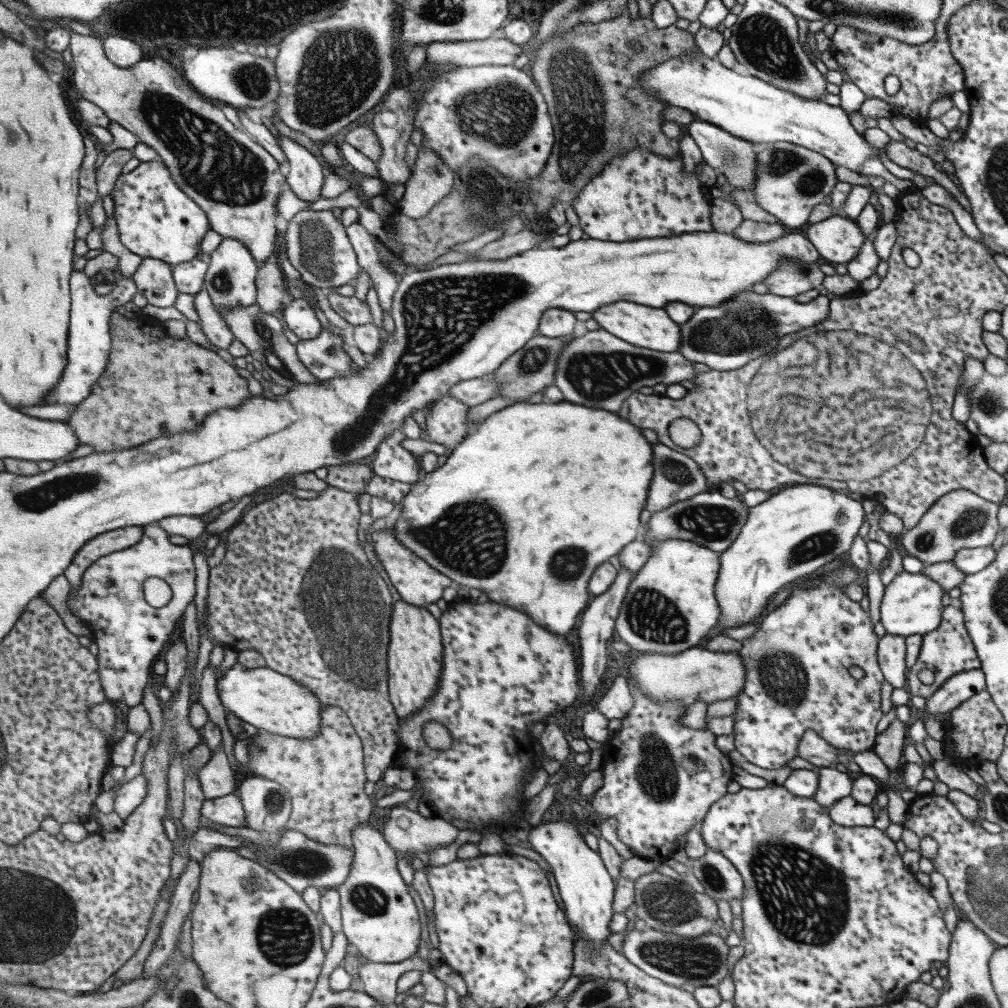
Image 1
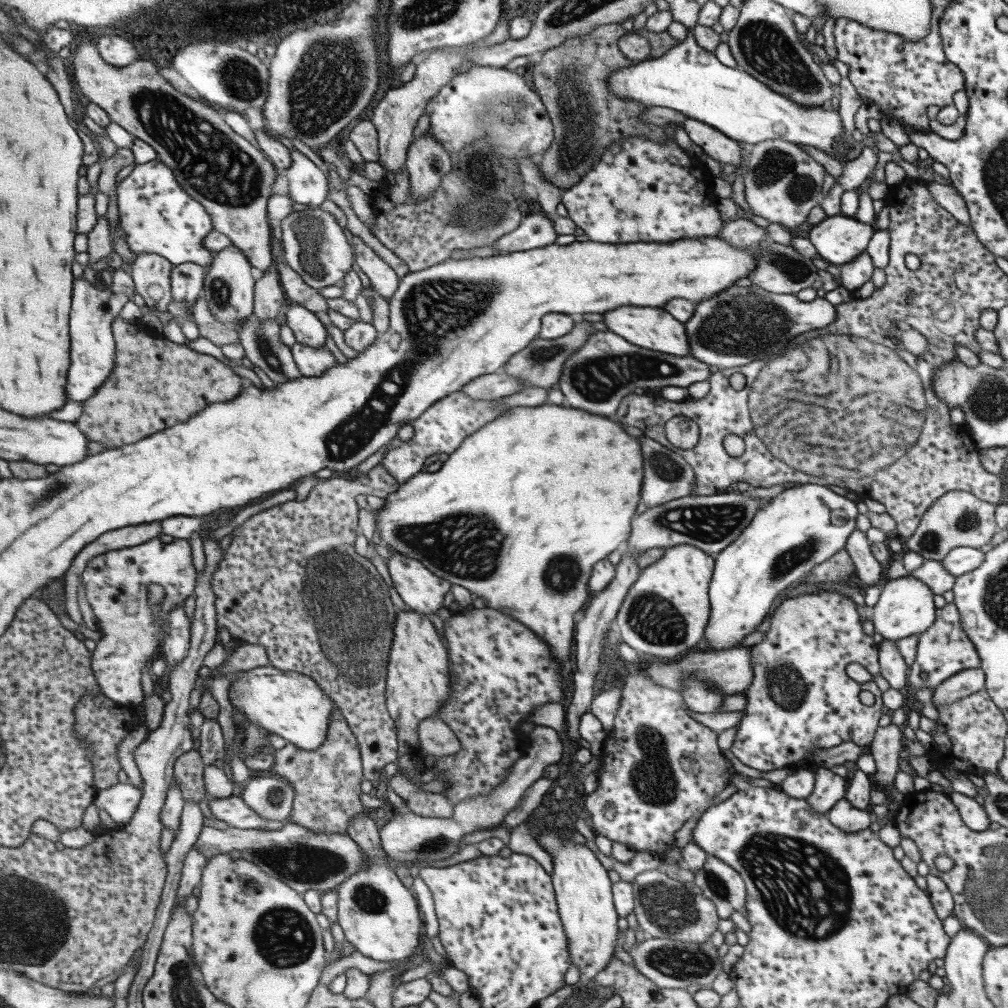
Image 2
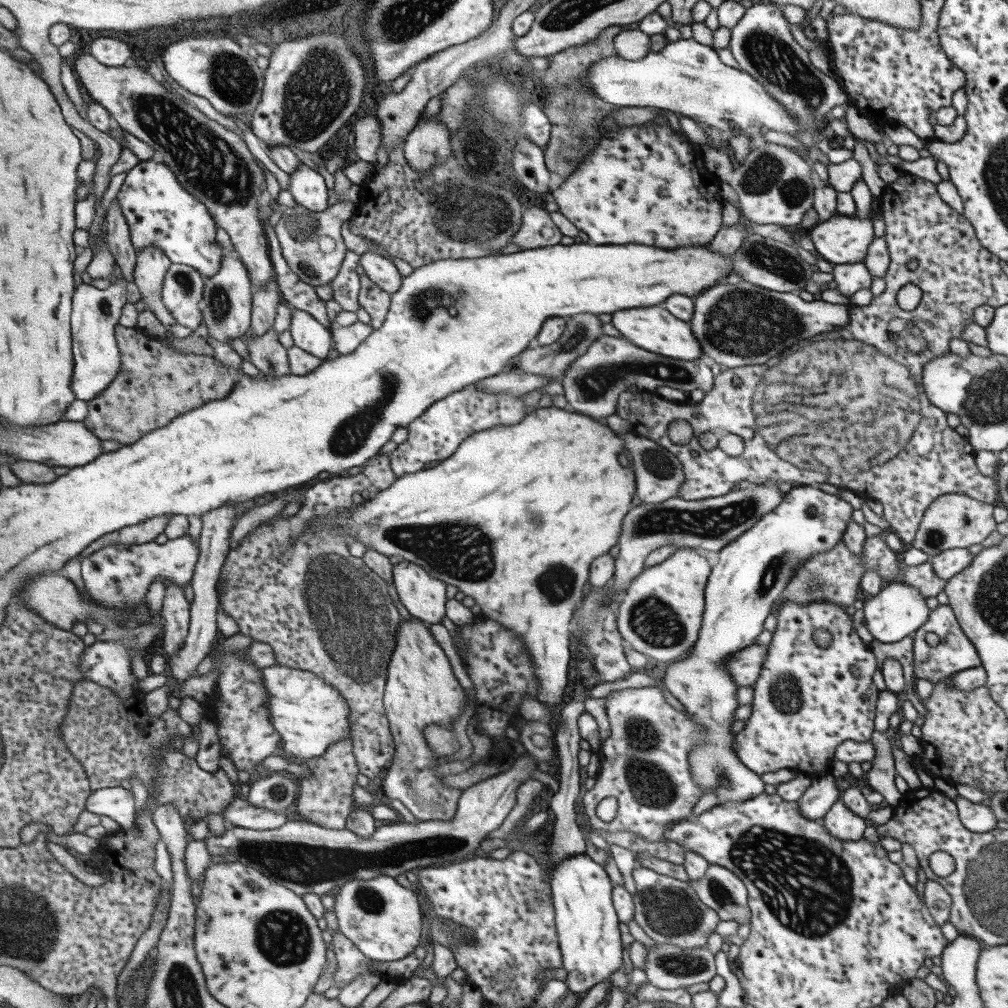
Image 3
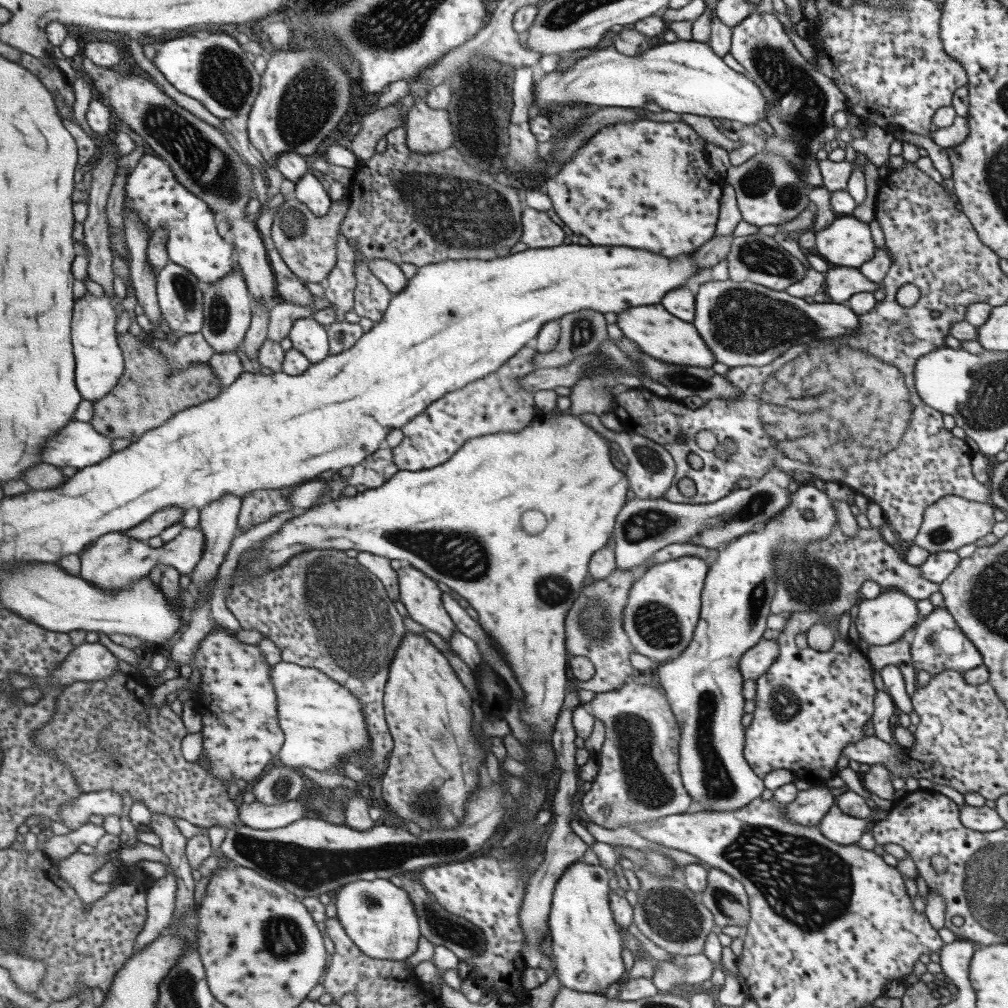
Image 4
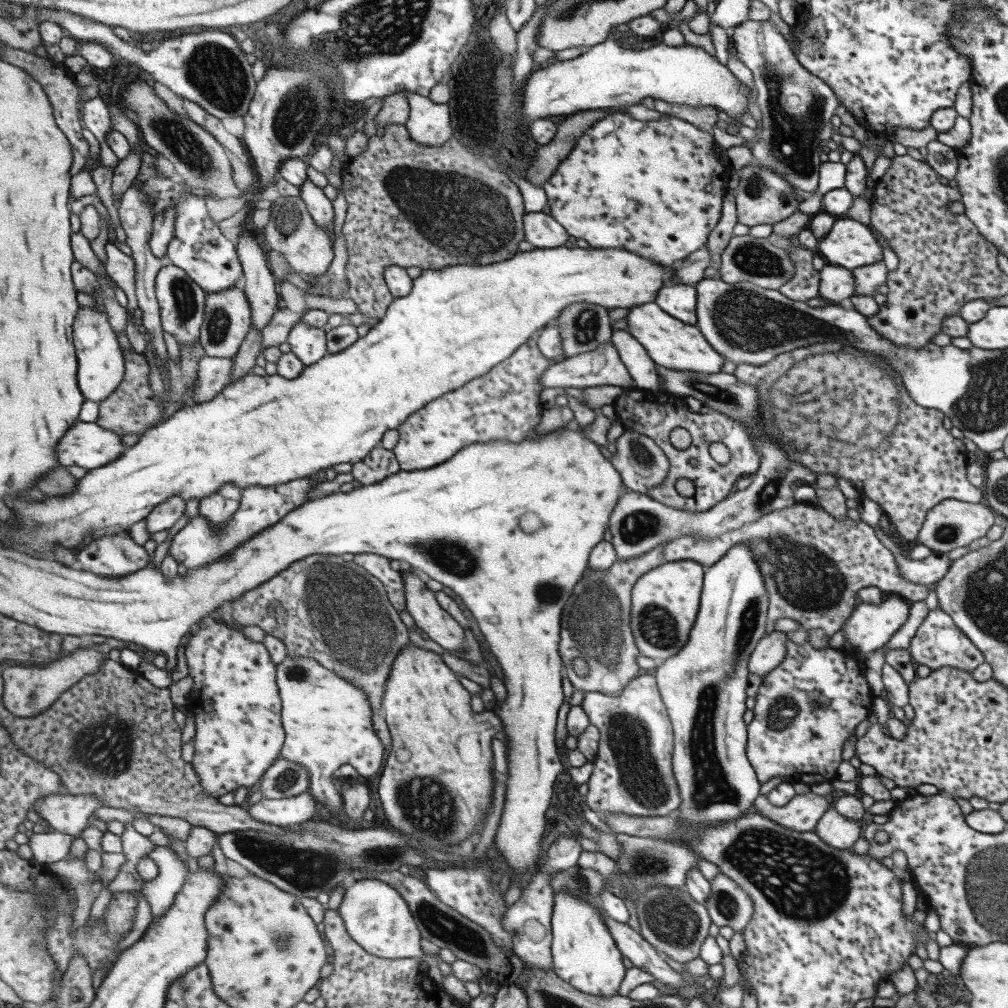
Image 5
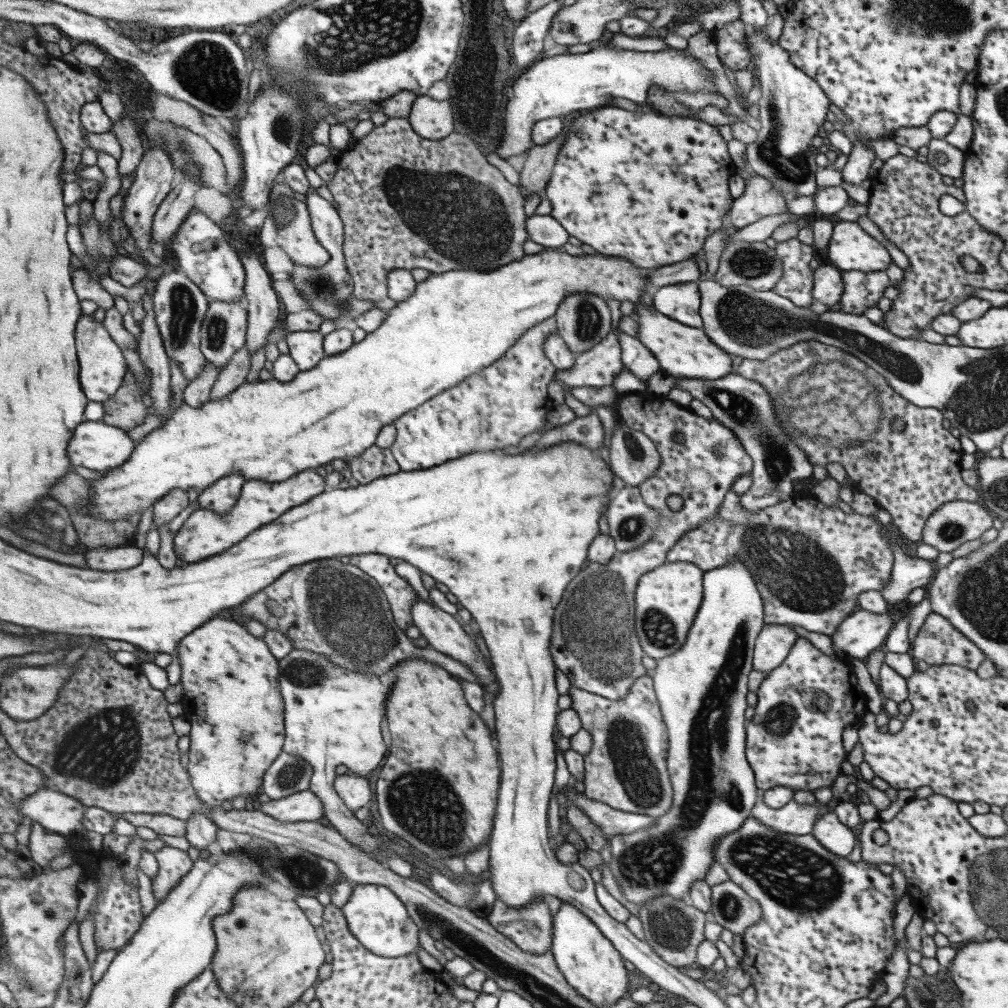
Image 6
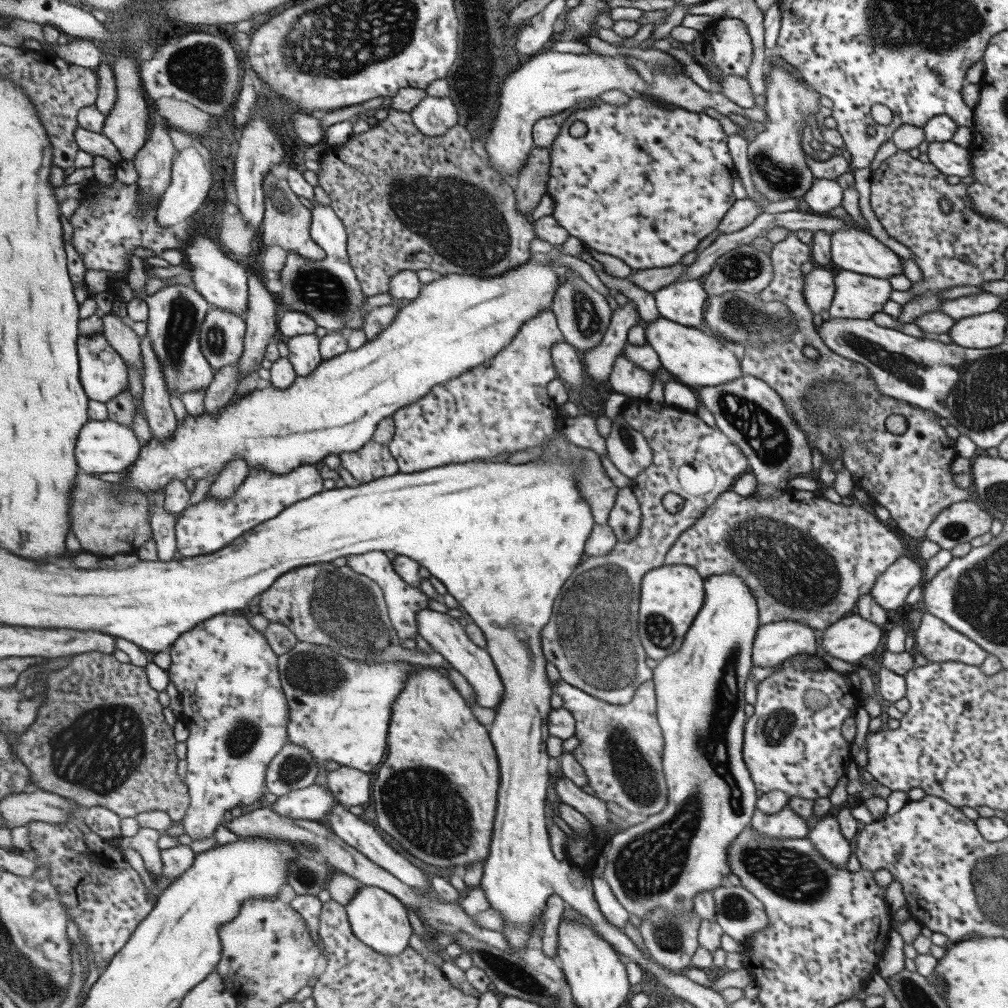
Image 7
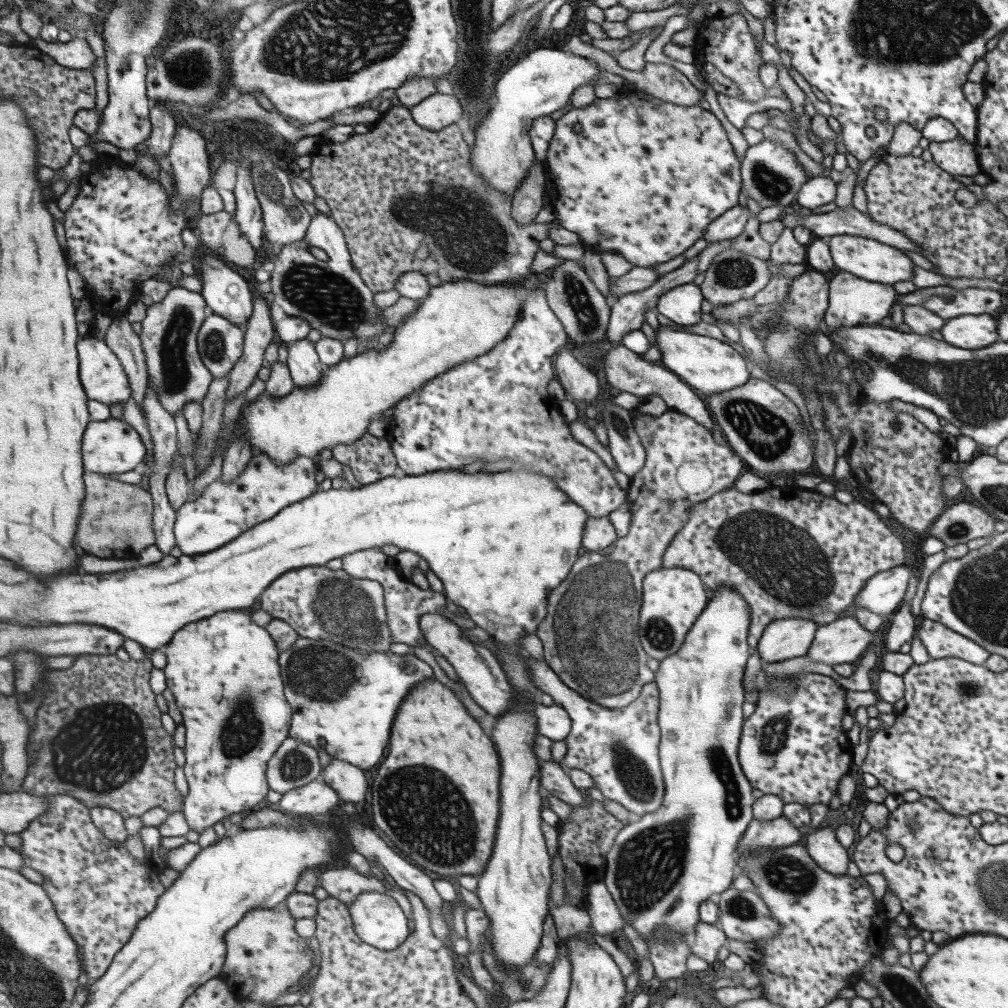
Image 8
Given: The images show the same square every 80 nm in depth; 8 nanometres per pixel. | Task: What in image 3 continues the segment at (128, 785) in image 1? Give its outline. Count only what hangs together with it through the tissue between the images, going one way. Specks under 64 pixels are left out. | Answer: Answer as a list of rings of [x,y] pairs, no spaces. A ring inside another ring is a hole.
[[[121,786],[92,791],[86,810],[114,819],[124,830],[134,826],[136,821],[136,796],[134,791]]]

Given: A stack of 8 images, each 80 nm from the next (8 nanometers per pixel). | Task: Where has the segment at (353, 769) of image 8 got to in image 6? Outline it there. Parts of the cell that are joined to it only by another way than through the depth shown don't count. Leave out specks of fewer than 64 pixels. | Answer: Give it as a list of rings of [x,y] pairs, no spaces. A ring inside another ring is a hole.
[[[351,771],[346,775],[338,775],[336,791],[353,812],[357,812],[359,808],[365,808],[373,798],[373,788],[369,780]]]

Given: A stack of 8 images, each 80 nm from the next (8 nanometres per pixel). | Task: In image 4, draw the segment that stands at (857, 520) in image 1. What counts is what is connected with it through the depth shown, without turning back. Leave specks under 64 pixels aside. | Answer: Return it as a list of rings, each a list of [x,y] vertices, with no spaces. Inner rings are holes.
[[[799,485],[791,494],[787,508],[778,511],[763,522],[760,527],[720,548],[715,563],[707,569],[701,589],[700,610],[693,636],[679,656],[663,662],[657,667],[657,680],[667,697],[668,705],[680,726],[678,767],[683,786],[692,804],[689,811],[732,811],[744,807],[760,796],[764,789],[763,781],[751,770],[743,756],[744,730],[739,721],[743,714],[742,678],[738,660],[742,654],[755,646],[765,632],[765,618],[770,614],[769,606],[774,595],[774,556],[777,545],[785,541],[787,545],[801,548],[807,543],[821,541],[838,524],[831,500],[818,486]],[[804,514],[810,514],[806,519]]]

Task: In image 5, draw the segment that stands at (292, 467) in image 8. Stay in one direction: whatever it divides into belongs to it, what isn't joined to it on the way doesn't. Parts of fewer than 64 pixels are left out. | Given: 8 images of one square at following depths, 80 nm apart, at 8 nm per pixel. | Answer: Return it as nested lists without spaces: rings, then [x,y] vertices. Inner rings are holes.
[[[313,476],[277,487],[245,488],[242,492],[239,511],[234,514],[234,517],[225,529],[219,529],[219,531],[213,529],[210,520],[198,513],[195,518],[189,520],[188,524],[174,536],[167,553],[188,570],[213,563],[221,559],[225,552],[239,548],[241,544],[245,544],[245,542],[253,539],[257,534],[265,531],[265,529],[273,527],[276,522],[284,519],[293,510],[307,504],[309,502],[307,494],[311,492],[316,483],[321,483],[322,481],[321,476]]]

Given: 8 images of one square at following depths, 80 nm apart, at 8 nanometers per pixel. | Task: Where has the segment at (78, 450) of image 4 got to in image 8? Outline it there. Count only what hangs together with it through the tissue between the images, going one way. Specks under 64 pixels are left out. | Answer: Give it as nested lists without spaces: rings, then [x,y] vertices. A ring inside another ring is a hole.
[[[113,417],[104,421],[92,421],[84,434],[84,468],[86,471],[107,476],[140,470],[146,449],[140,432],[127,422]]]

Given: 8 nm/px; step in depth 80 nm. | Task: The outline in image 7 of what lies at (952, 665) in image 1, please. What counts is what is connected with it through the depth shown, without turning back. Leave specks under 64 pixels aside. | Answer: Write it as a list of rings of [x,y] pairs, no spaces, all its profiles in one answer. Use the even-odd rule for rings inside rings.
[[[923,613],[919,627],[914,631],[913,650],[928,662],[956,660],[963,664],[979,666],[988,655],[969,637],[953,630],[940,618]]]

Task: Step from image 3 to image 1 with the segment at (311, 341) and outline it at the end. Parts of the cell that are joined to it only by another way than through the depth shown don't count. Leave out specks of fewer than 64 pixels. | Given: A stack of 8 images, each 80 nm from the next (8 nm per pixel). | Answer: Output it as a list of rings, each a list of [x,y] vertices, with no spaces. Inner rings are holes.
[[[289,299],[282,314],[288,328],[303,340],[317,338],[323,330],[321,320],[315,316],[315,310],[307,299]]]

